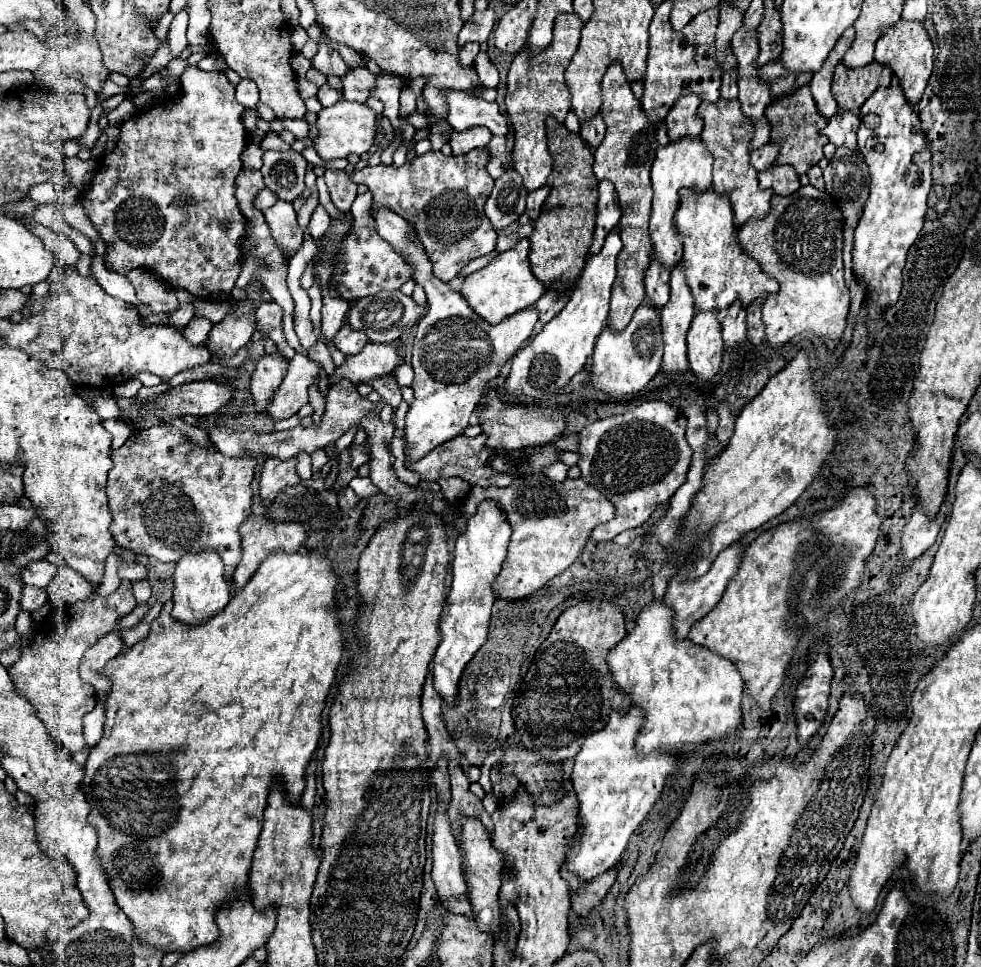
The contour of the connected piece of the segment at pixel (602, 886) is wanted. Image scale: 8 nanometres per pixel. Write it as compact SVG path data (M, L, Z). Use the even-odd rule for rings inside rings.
M563 863L561 867L561 877L565 877L565 881L571 887L571 909L577 913L577 917L587 919L589 913L601 905L601 901L605 899L605 895L609 893L609 889L613 887L617 873L621 871L621 863L617 863L613 869L597 875L591 881L581 883L581 879L577 879L569 869L567 863Z

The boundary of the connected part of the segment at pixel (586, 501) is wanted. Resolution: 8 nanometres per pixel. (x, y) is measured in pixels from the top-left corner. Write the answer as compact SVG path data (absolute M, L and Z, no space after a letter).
M529 475L505 489L473 487L463 501L465 517L473 515L477 505L485 499L497 501L513 527L509 559L493 583L495 597L507 601L525 599L543 589L547 581L561 575L577 561L591 531L615 517L615 505L583 479L565 479L563 483L553 483L545 475Z

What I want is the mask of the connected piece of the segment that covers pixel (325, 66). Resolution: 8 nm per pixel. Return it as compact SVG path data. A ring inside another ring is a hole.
M327 35L321 37L317 55L311 59L311 63L313 63L315 69L319 69L325 75L337 75L337 77L341 77L341 73L345 73L345 69L347 69L347 65L341 59L341 55L329 45L329 37Z

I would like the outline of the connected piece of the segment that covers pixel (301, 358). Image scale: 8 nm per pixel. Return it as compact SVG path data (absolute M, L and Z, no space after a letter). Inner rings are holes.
M297 353L289 361L287 375L275 393L267 415L275 421L295 415L305 403L309 403L309 387L315 383L315 379L319 379L319 373L321 365L317 361L309 359L303 353Z

